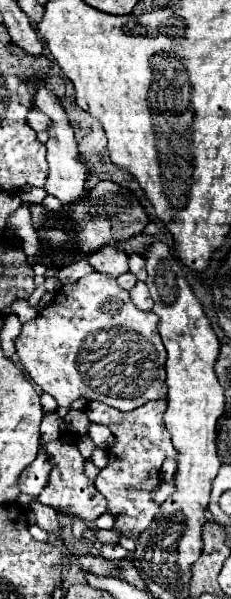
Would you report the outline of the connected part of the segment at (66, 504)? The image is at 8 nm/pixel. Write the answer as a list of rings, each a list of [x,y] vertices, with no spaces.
[[[66,433],[54,441],[48,441],[46,443],[46,453],[50,455],[50,463],[52,463],[52,471],[50,471],[50,479],[48,479],[48,485],[44,487],[42,495],[40,495],[40,501],[52,505],[56,511],[64,511],[68,515],[74,515],[74,519],[80,519],[80,521],[86,521],[86,523],[92,523],[96,521],[104,511],[106,511],[106,499],[104,495],[94,487],[94,481],[90,481],[86,475],[84,475],[84,457],[78,449],[74,435]]]

